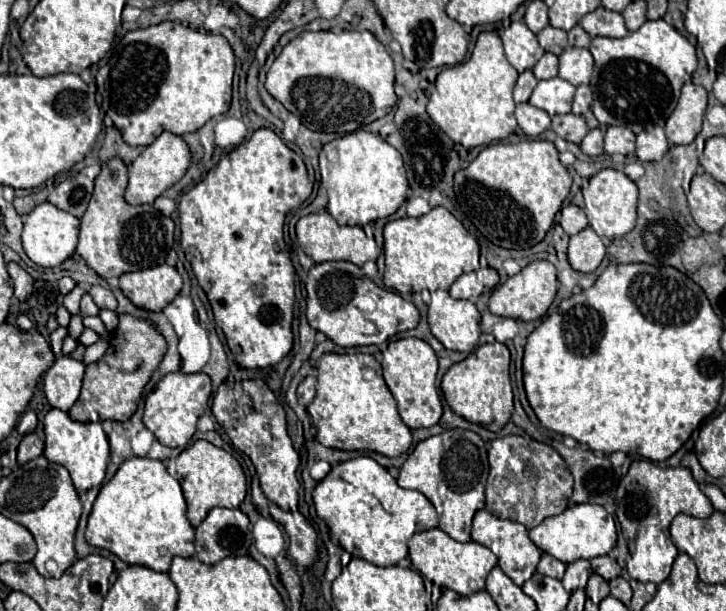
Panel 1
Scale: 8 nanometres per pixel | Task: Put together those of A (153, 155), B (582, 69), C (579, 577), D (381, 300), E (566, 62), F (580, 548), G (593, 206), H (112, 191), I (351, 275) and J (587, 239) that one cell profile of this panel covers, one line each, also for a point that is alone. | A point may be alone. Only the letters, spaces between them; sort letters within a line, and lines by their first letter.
A
B E
C
D I
F
G
H
J

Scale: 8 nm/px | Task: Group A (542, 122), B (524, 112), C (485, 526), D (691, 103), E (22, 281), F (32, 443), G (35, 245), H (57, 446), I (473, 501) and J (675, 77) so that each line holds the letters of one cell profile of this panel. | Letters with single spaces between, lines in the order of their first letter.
A B
C
D
E
F
G
H
I
J

